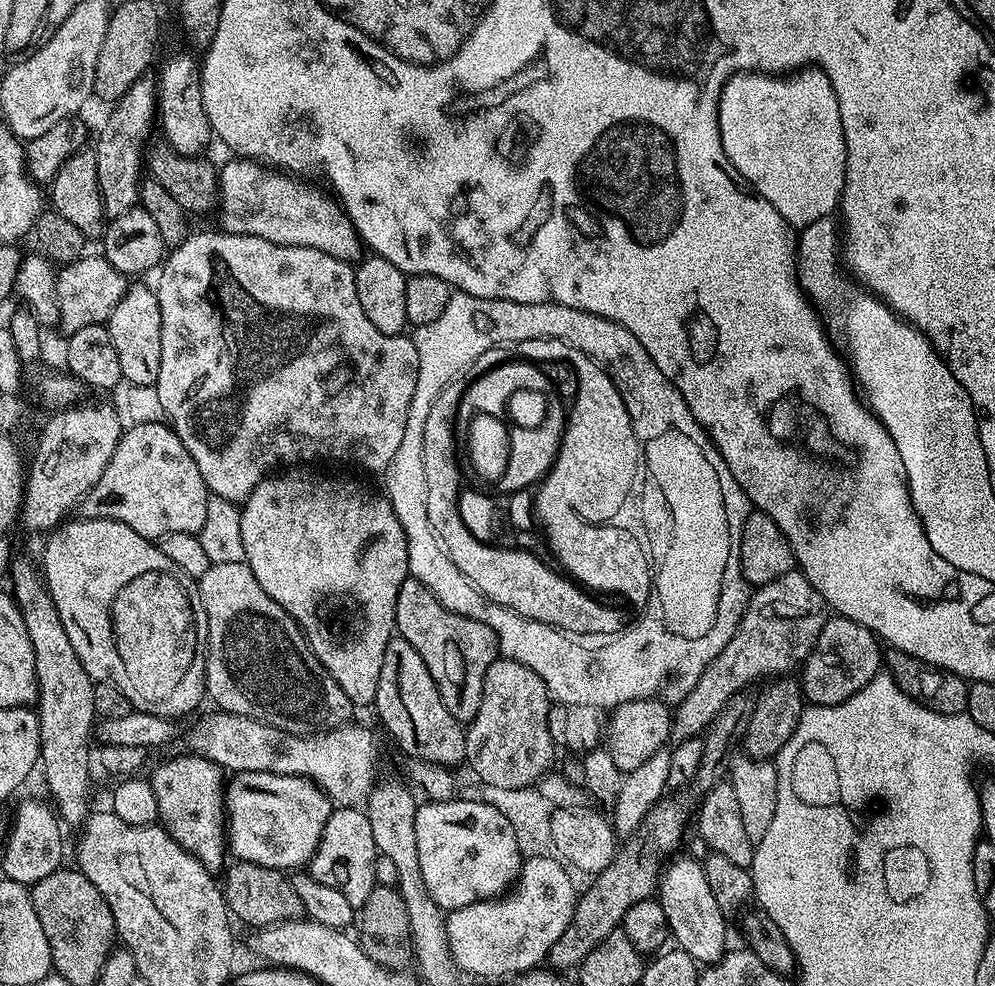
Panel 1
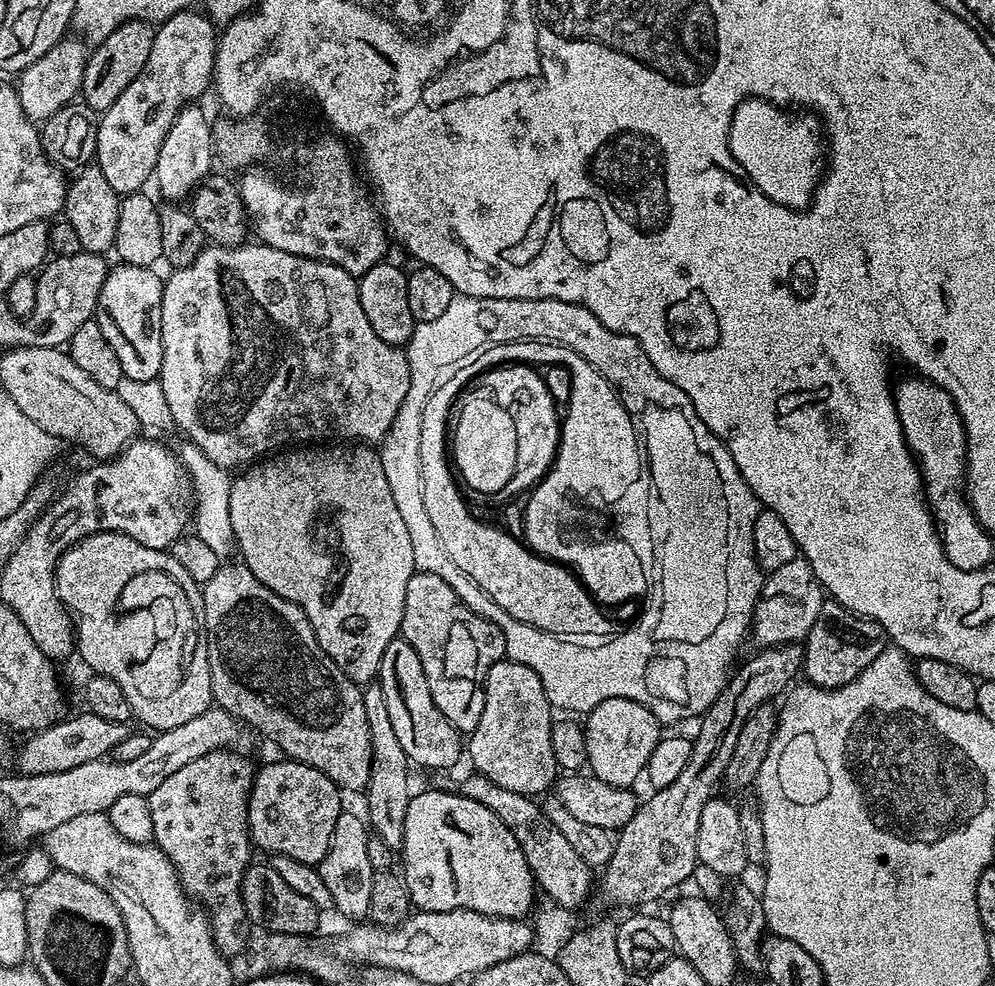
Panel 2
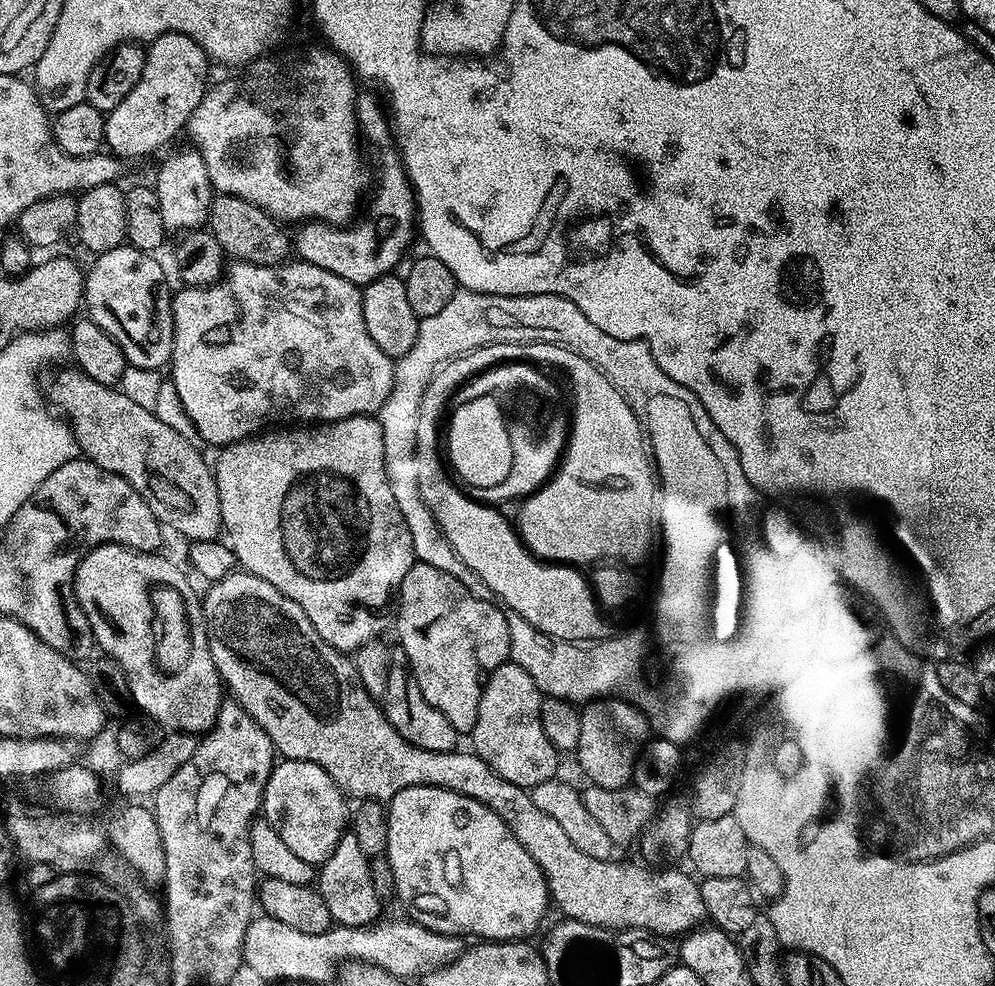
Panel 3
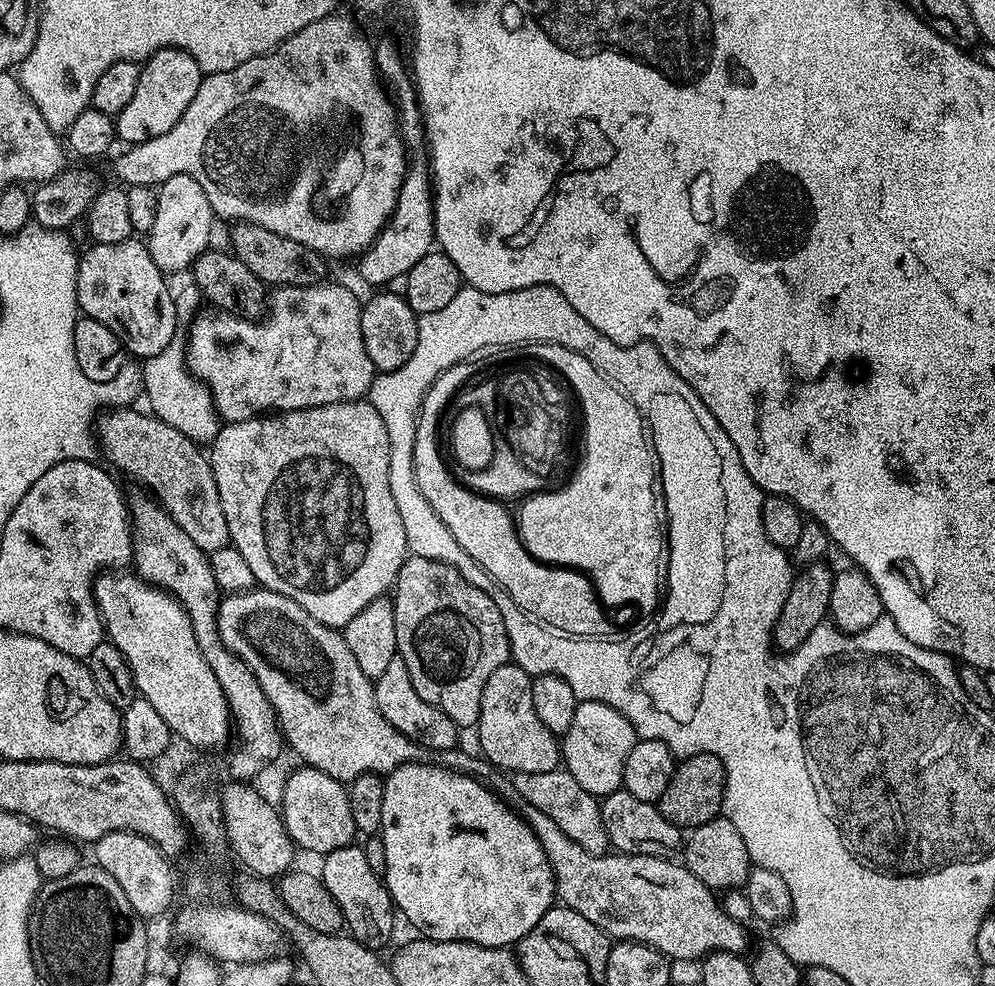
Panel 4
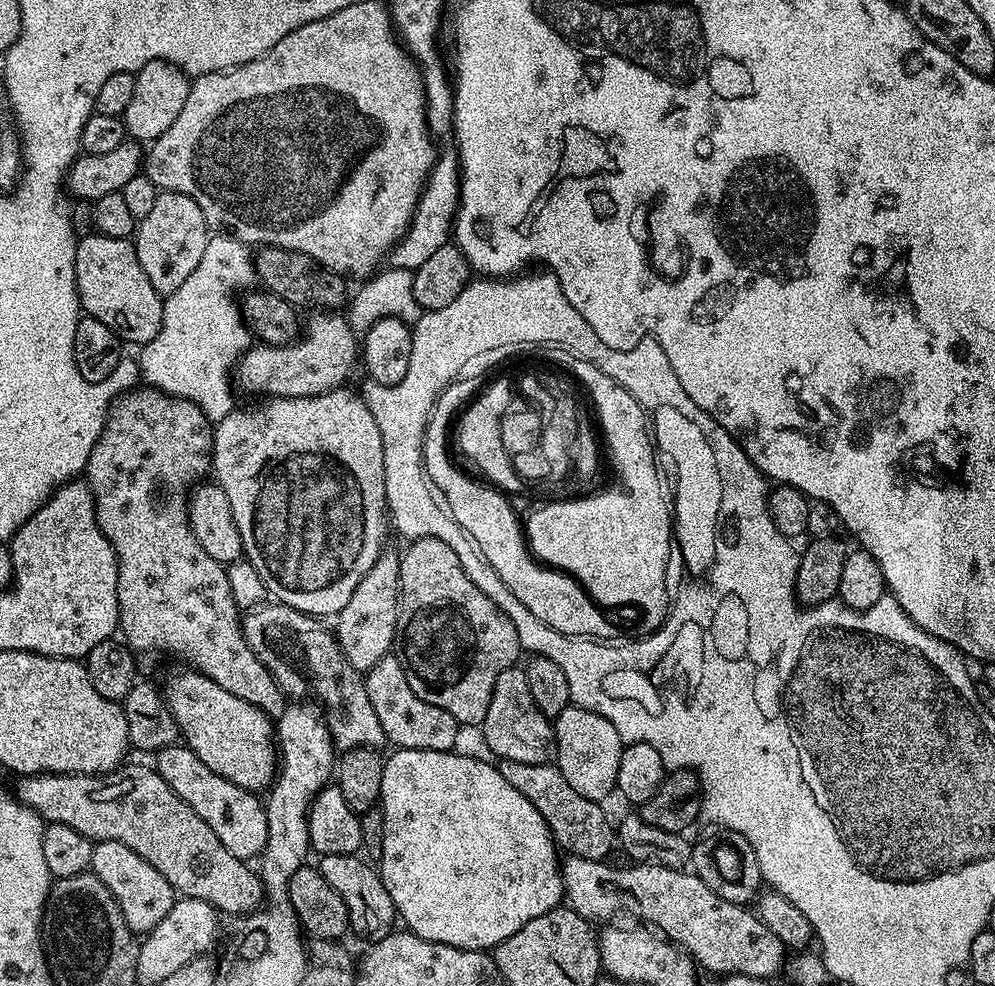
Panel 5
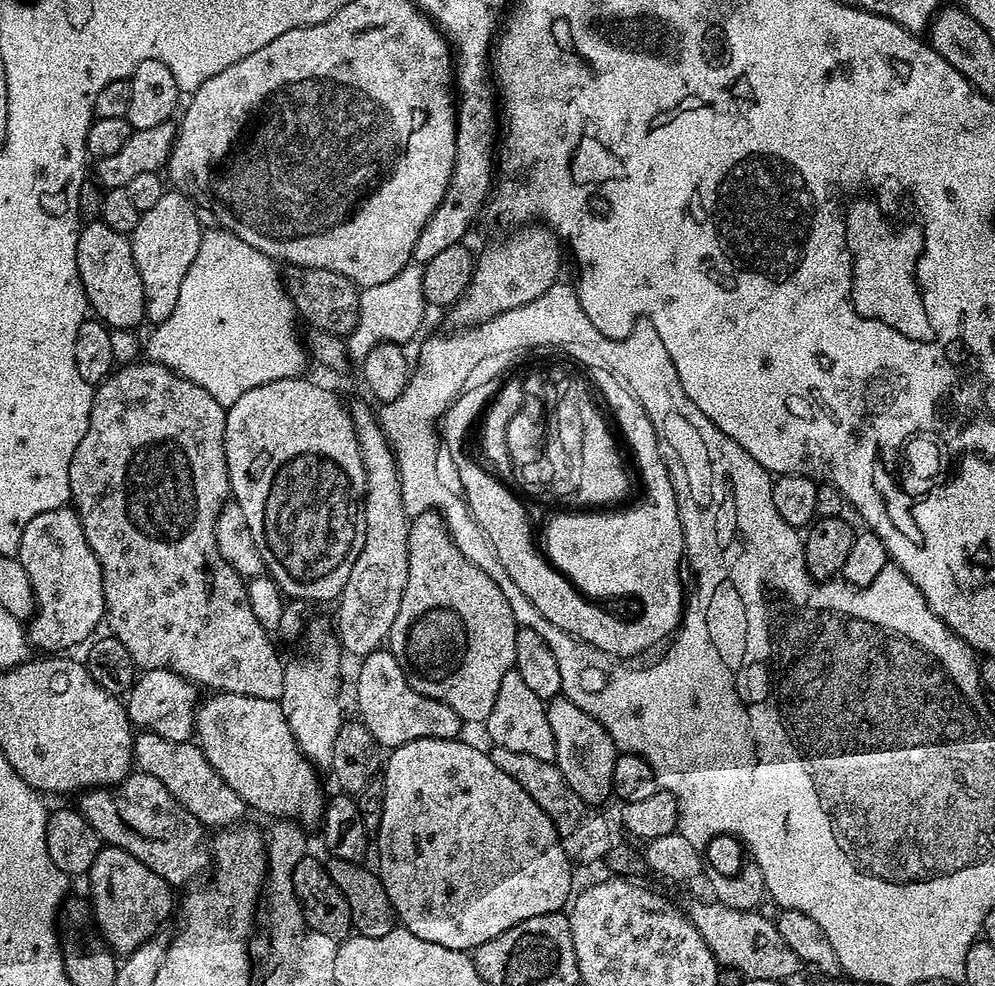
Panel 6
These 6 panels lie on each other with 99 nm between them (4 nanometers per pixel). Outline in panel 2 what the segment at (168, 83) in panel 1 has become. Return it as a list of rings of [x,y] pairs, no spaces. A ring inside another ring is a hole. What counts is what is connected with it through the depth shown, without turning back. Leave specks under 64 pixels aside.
[[[193,102],[180,111],[178,118],[174,118],[174,126],[170,126],[170,134],[166,134],[166,142],[162,142],[162,150],[158,150],[154,184],[160,187],[165,201],[187,201],[198,185],[213,171],[214,128],[211,123],[208,125],[208,116],[200,106]]]

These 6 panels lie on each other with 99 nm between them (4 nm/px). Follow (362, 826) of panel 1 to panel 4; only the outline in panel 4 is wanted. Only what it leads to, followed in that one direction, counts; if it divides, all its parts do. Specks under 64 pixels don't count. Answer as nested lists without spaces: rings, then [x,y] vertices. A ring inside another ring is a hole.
[[[355,843],[327,853],[323,860],[324,865],[318,868],[318,875],[326,890],[330,890],[334,902],[338,902],[347,931],[368,948],[380,950],[392,936],[392,916],[394,917],[394,905],[382,877],[374,874],[373,868],[366,863],[363,847]]]

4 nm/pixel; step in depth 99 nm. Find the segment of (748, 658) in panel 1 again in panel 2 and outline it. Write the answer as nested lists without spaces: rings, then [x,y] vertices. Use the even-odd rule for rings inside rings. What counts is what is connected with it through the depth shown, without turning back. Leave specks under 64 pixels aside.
[[[797,558],[767,573],[760,600],[752,615],[750,640],[760,648],[775,648],[782,644],[794,644],[808,639],[810,630],[818,618],[826,599],[826,593],[808,561]]]

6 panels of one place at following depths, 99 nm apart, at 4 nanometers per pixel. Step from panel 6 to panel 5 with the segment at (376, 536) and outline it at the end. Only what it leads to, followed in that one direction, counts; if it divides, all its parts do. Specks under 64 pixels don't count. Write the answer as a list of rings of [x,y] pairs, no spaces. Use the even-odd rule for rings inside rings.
[[[381,551],[378,562],[358,582],[350,602],[334,617],[334,635],[342,654],[354,670],[367,674],[382,657],[393,651],[396,642],[396,619],[400,609],[400,557],[401,553]]]

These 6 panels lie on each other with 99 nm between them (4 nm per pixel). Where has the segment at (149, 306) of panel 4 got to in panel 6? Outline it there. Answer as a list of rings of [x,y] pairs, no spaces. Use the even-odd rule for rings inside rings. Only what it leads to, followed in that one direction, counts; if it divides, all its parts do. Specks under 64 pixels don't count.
[[[99,222],[85,223],[80,229],[76,261],[88,307],[95,319],[101,320],[112,330],[136,330],[140,323],[145,323],[142,278],[134,262],[131,239],[125,233],[110,230],[110,226]]]

